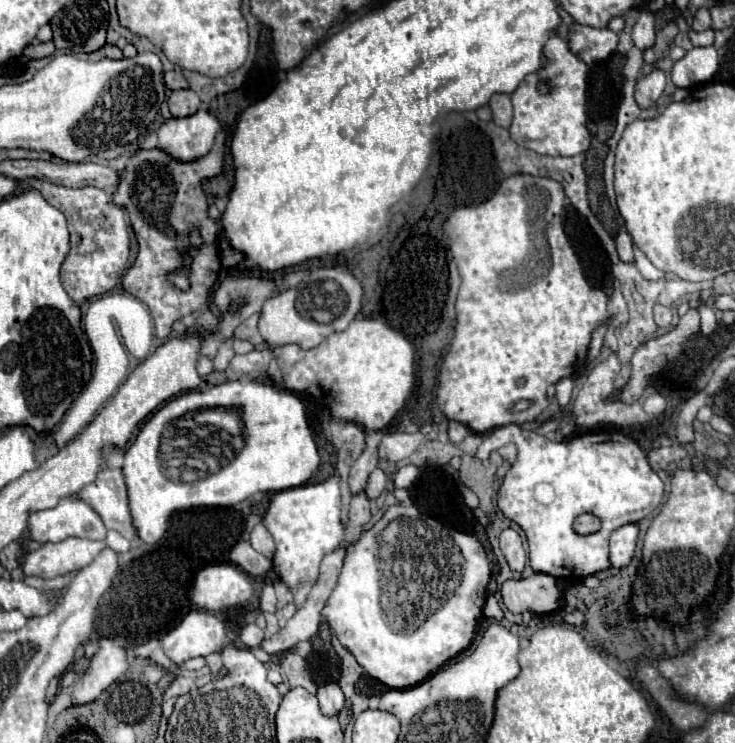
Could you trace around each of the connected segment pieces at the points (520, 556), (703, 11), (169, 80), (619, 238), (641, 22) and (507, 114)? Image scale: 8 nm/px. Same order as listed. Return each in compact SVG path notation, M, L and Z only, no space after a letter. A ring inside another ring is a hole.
M505 528L499 536L499 546L501 546L501 552L503 552L507 564L511 566L511 570L523 572L523 566L527 562L527 554L523 550L523 542L521 542L519 532L513 528Z
M699 8L699 10L697 10L697 14L695 14L695 18L693 18L691 28L693 28L695 32L703 32L703 30L707 30L709 26L711 26L709 10L707 10L707 8Z
M165 72L163 80L165 80L165 86L167 86L169 90L179 90L179 88L187 88L187 82L185 82L185 78L183 78L183 76L179 74L179 72Z
M619 228L617 236L615 236L615 242L617 242L617 250L619 250L619 258L623 262L631 262L633 260L633 244L631 244L631 236L625 228Z
M641 10L639 20L633 26L633 42L641 50L651 48L651 44L655 44L655 24L651 10Z
M493 94L491 100L489 100L489 106L491 106L491 112L493 112L493 122L501 128L509 128L511 118L513 118L509 94Z

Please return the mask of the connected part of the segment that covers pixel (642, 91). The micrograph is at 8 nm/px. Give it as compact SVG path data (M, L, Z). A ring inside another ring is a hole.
M653 68L647 76L643 76L637 82L637 90L635 90L635 100L639 102L641 108L649 108L657 102L657 98L663 94L665 88L665 72L659 68Z

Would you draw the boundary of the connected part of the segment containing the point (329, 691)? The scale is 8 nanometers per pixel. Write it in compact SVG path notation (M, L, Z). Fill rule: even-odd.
M335 682L319 686L317 698L319 698L319 708L321 708L321 712L325 716L337 716L341 712L341 708L343 708L343 702L345 702L343 692Z

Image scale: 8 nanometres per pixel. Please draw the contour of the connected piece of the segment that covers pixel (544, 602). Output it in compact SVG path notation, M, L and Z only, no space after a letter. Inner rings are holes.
M533 574L523 580L507 580L501 588L501 594L507 610L515 614L547 614L557 610L561 604L557 578L547 574Z

